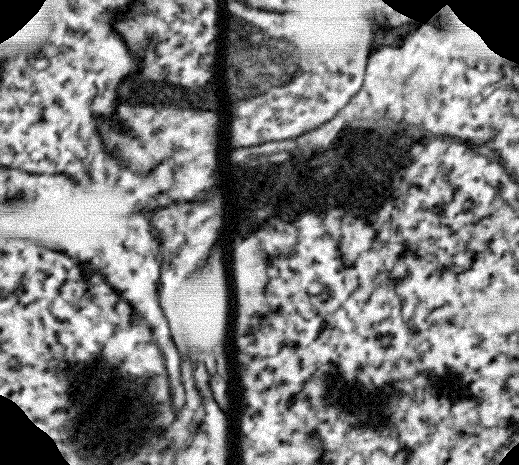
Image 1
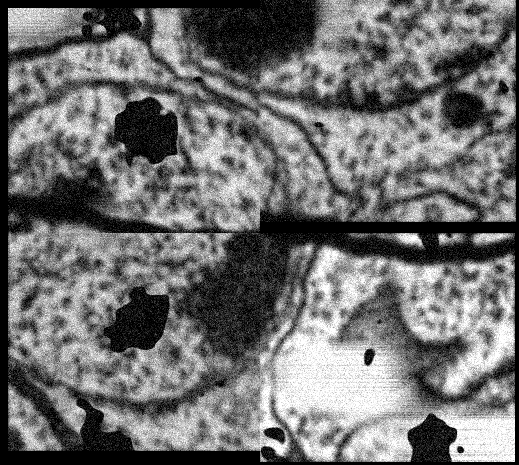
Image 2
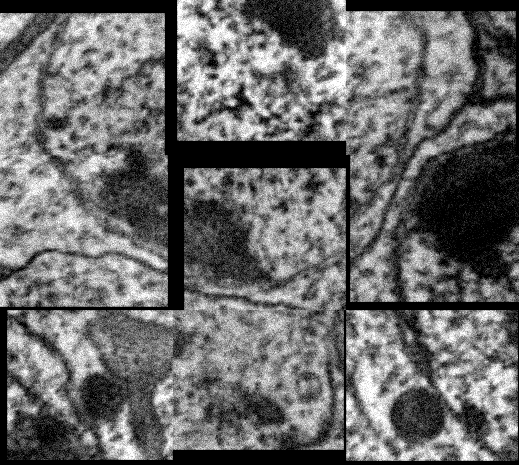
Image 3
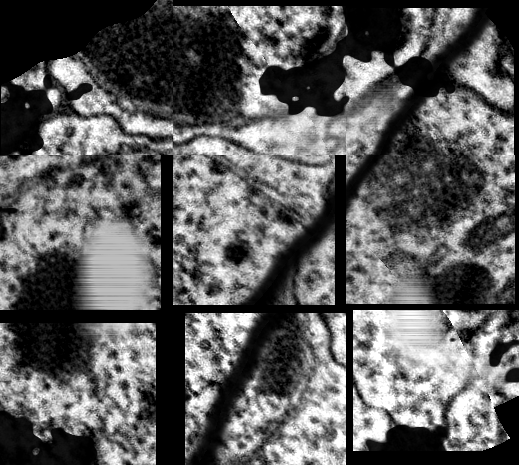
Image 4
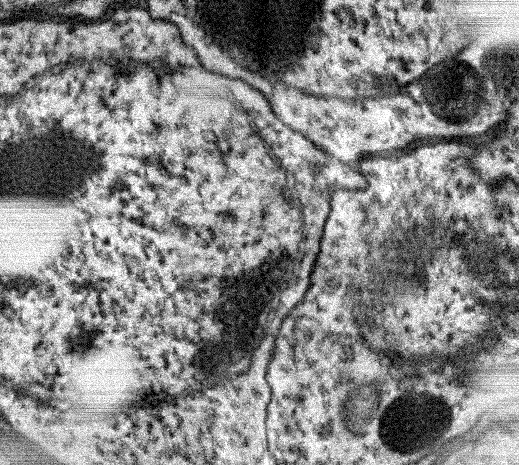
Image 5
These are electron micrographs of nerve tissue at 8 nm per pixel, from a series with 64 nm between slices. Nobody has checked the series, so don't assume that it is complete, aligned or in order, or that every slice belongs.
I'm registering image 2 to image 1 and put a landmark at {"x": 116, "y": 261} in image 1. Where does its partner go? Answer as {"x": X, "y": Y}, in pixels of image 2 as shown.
{"x": 359, "y": 127}

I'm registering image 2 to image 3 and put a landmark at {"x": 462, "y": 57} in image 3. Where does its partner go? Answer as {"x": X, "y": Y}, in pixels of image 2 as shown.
{"x": 113, "y": 49}

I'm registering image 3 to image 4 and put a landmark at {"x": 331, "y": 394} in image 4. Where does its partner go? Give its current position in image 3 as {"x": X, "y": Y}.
{"x": 80, "y": 230}

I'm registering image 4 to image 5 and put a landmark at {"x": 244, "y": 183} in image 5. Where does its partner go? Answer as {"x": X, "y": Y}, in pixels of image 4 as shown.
{"x": 230, "y": 217}

